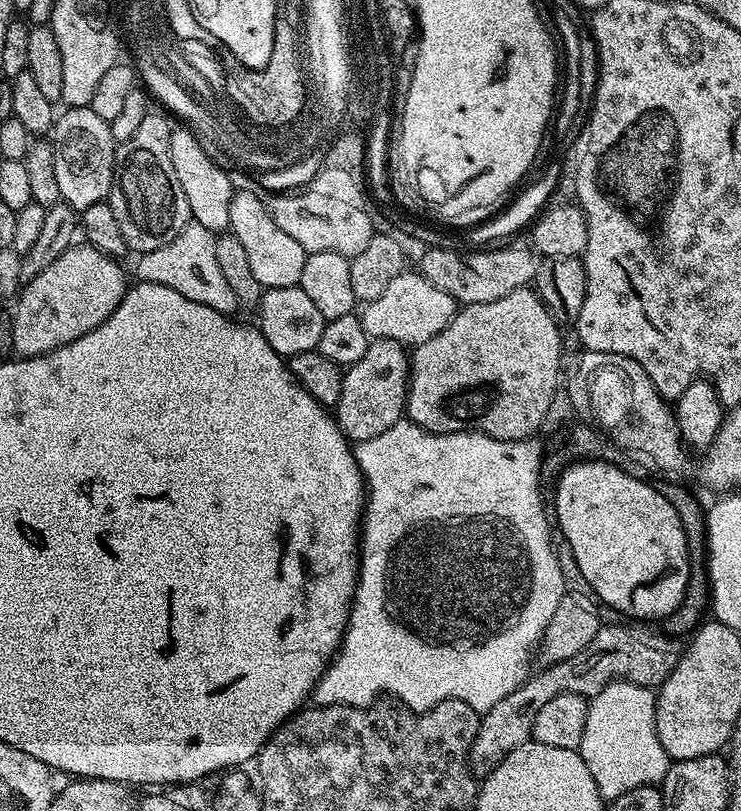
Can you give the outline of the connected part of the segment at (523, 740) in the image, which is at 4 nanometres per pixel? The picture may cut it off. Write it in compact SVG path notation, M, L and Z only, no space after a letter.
M640 622L620 623L624 624L605 623L598 630L598 634L594 634L590 646L586 646L581 652L574 654L574 658L566 658L557 664L549 664L543 669L545 672L540 672L537 676L536 673L529 675L524 683L519 684L506 698L502 698L502 702L498 702L498 706L494 706L490 711L483 713L480 729L474 738L474 746L468 755L468 763L472 766L473 776L483 778L490 775L513 750L518 746L527 744L532 739L532 727L538 718L538 710L542 710L542 706L546 706L546 702L550 702L550 698L558 698L558 694L569 692L591 698L618 680L625 680L631 684L653 690L659 689L660 685L664 684L669 674L680 663L680 655L683 652L681 641L663 631L657 630L655 632L652 629L655 627L645 626Z

